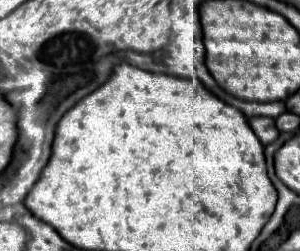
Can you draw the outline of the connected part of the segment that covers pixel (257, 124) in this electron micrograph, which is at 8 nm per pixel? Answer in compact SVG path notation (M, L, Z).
M255 116L255 118L249 118L249 124L253 128L253 132L257 134L257 138L261 140L261 144L271 144L277 136L279 136L279 130L275 126L275 118L265 118L265 116Z

